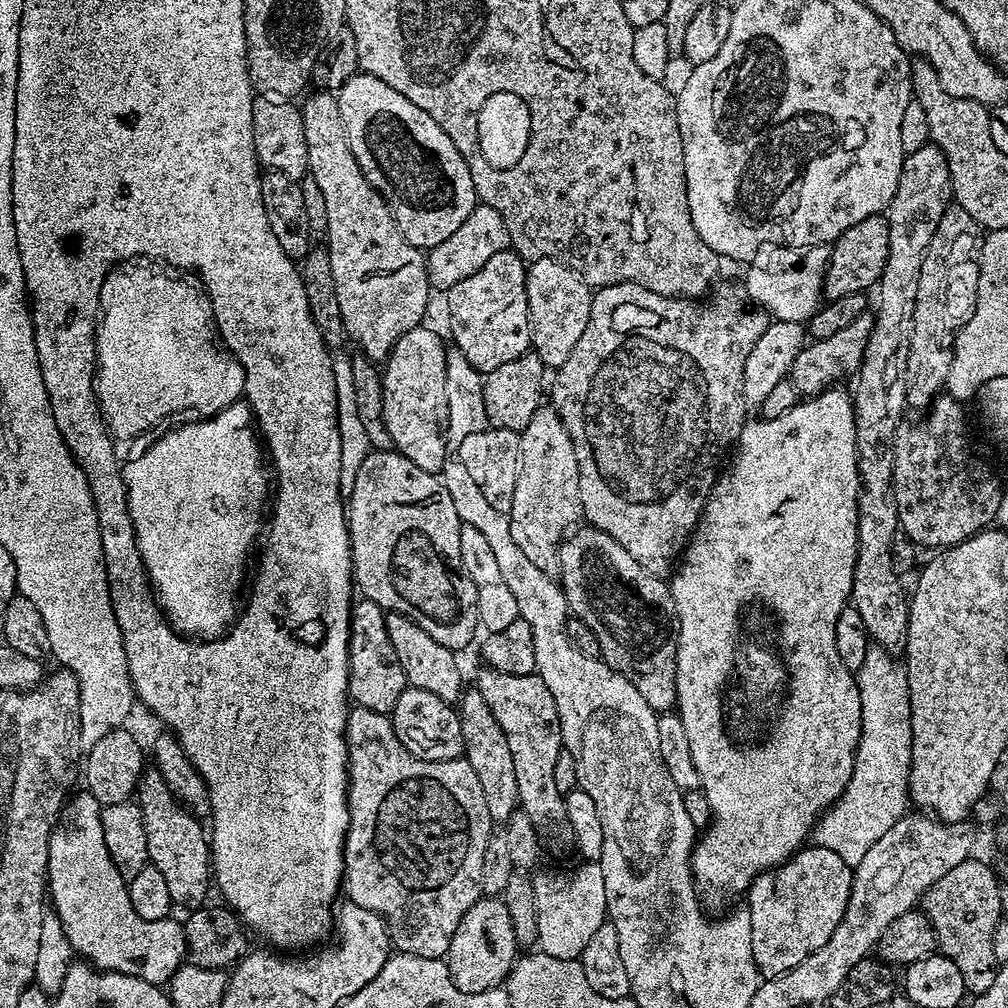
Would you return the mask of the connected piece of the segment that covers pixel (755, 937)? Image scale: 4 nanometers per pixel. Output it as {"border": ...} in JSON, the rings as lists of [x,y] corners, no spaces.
{"border":[[[801,847],[776,867],[755,876],[748,887],[746,907],[750,914],[750,942],[761,977],[781,976],[794,970],[798,962],[806,962],[818,946],[830,942],[830,934],[834,934],[846,910],[853,865],[842,862],[834,850],[808,847]]]}

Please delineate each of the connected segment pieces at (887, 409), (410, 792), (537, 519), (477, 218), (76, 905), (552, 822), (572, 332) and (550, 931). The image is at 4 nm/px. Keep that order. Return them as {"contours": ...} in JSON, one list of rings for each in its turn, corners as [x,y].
{"contours":[[[[931,142],[907,153],[898,178],[898,190],[886,209],[890,226],[890,254],[874,292],[872,333],[866,342],[860,370],[854,376],[856,385],[850,388],[861,491],[856,499],[856,565],[850,604],[858,610],[871,643],[883,648],[893,658],[903,653],[908,641],[909,602],[906,592],[900,589],[897,561],[892,550],[892,539],[898,535],[896,503],[892,497],[894,438],[906,413],[906,358],[910,354],[918,274],[922,270],[922,258],[930,246],[930,238],[934,238],[934,230],[938,230],[938,222],[951,200],[952,183],[946,154],[942,154],[942,150]]],[[[353,707],[344,738],[348,742],[348,837],[344,839],[342,886],[347,899],[384,919],[397,953],[435,960],[447,957],[458,922],[482,898],[482,854],[494,831],[478,774],[463,758],[446,762],[414,758],[398,742],[392,721],[383,712]]],[[[542,406],[534,410],[534,418],[520,433],[518,482],[514,482],[514,502],[506,514],[510,534],[538,570],[555,577],[560,570],[560,546],[570,530],[581,523],[583,514],[574,442],[570,442],[559,414],[550,406]]],[[[477,203],[470,218],[466,218],[466,222],[462,222],[462,226],[458,226],[458,230],[454,230],[454,234],[446,238],[446,242],[434,246],[427,253],[429,285],[433,289],[453,288],[458,282],[462,282],[462,278],[470,278],[470,274],[482,270],[482,266],[486,266],[486,262],[494,258],[494,254],[505,251],[509,244],[506,222],[502,222],[502,214],[498,214],[498,210],[488,204]]],[[[86,790],[81,791],[81,796],[73,795],[71,799],[65,803],[60,809],[60,818],[56,821],[50,838],[48,839],[48,874],[46,877],[46,888],[50,893],[50,904],[57,916],[59,916],[62,926],[66,926],[66,938],[70,938],[70,946],[73,953],[77,957],[83,958],[93,968],[99,968],[106,972],[117,972],[118,974],[130,974],[142,978],[146,982],[157,986],[167,985],[172,976],[180,969],[180,965],[185,963],[188,951],[186,950],[186,938],[184,937],[183,923],[176,918],[166,920],[147,920],[141,918],[138,910],[134,910],[134,906],[130,906],[130,894],[128,893],[128,880],[114,866],[114,862],[110,858],[110,854],[106,850],[106,842],[102,838],[102,818],[100,810],[102,805],[97,802],[92,795]]],[[[487,666],[481,669],[474,684],[480,689],[482,698],[486,698],[490,710],[494,710],[494,718],[498,718],[498,726],[502,726],[502,734],[506,734],[506,742],[510,742],[510,755],[514,757],[514,775],[518,777],[519,811],[524,812],[526,818],[530,818],[530,823],[534,825],[534,830],[540,839],[540,847],[547,855],[548,852],[552,856],[573,855],[576,852],[574,826],[570,826],[570,814],[566,814],[565,793],[560,792],[554,782],[554,766],[558,763],[558,754],[564,747],[554,694],[550,694],[546,682],[542,682],[535,674],[515,676],[502,674]]],[[[534,260],[527,265],[526,302],[528,317],[532,327],[532,348],[542,358],[545,369],[555,370],[570,358],[570,350],[578,346],[578,338],[582,338],[582,330],[586,330],[586,322],[590,320],[593,289],[567,263],[558,260]]],[[[584,862],[573,872],[544,872],[533,879],[534,902],[538,902],[539,951],[550,958],[579,960],[586,950],[590,938],[598,931],[598,926],[606,923],[606,881],[602,878],[599,863]]]]}

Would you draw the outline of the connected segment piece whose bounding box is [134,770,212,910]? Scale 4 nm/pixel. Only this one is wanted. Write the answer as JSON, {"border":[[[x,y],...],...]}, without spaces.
{"border":[[[155,770],[145,771],[144,775],[140,778],[140,787],[136,789],[136,795],[134,797],[135,803],[140,805],[142,810],[142,822],[146,826],[146,850],[148,851],[148,863],[154,865],[158,870],[162,870],[162,878],[166,878],[166,887],[170,890],[170,898],[173,905],[177,909],[184,908],[183,910],[195,910],[205,903],[204,900],[208,896],[208,884],[210,888],[210,877],[212,876],[212,858],[210,855],[210,840],[206,835],[206,828],[200,825],[201,821],[197,817],[193,816],[191,812],[184,809],[184,805],[180,804],[174,798],[174,794],[170,790],[170,786],[166,786],[166,782],[162,778],[162,774]]]}

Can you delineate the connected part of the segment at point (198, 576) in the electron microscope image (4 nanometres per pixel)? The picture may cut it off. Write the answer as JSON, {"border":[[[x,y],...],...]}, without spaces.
{"border":[[[237,402],[207,418],[193,420],[196,420],[193,424],[180,424],[177,428],[170,429],[165,436],[158,437],[141,456],[134,457],[129,464],[125,463],[122,468],[122,483],[128,492],[128,513],[132,519],[140,561],[144,564],[148,582],[154,589],[160,611],[164,613],[177,633],[202,641],[215,640],[223,636],[236,623],[238,609],[242,604],[242,593],[246,588],[244,571],[248,568],[248,555],[252,552],[252,543],[255,542],[256,535],[258,540],[266,524],[266,509],[270,504],[270,468],[266,463],[266,452],[262,447],[261,437],[254,427],[252,408],[247,402]]]}

